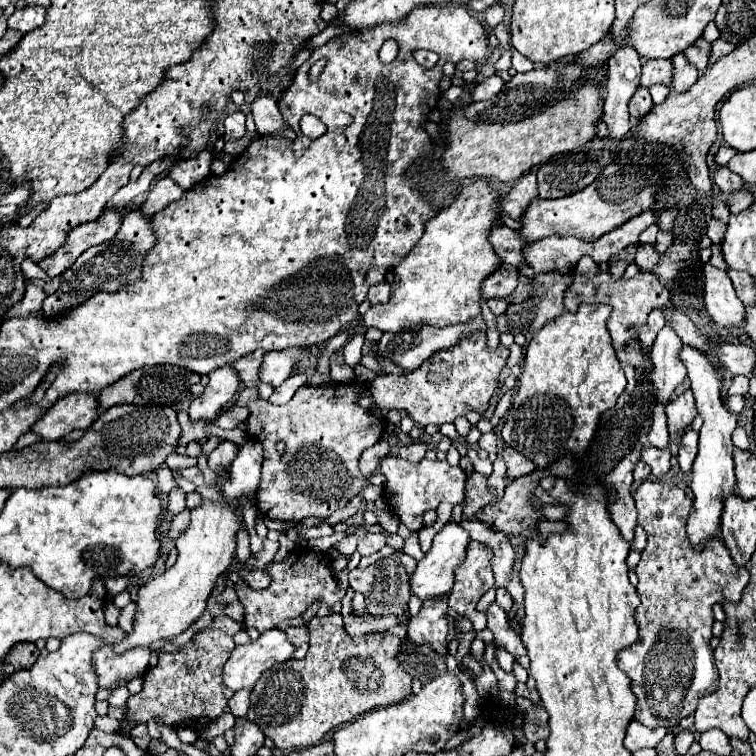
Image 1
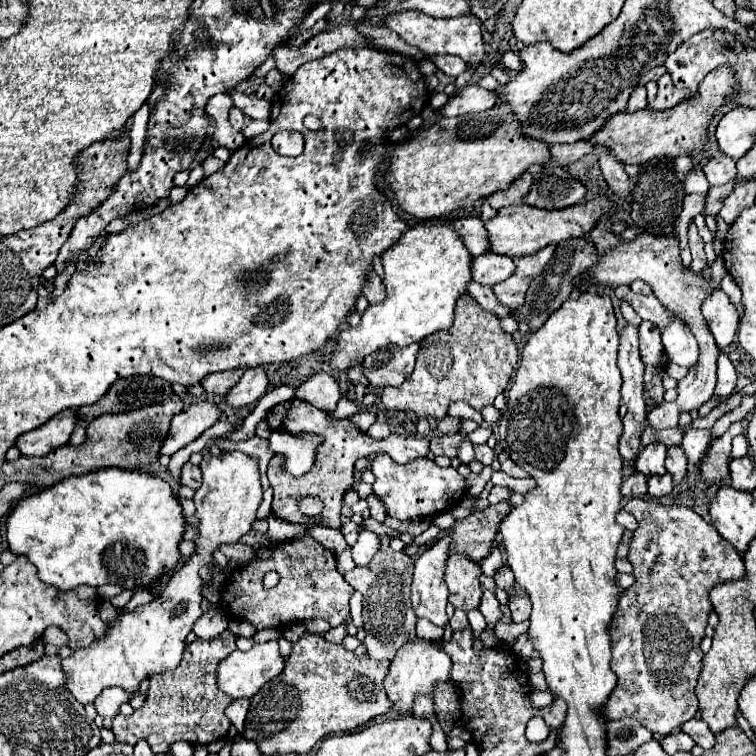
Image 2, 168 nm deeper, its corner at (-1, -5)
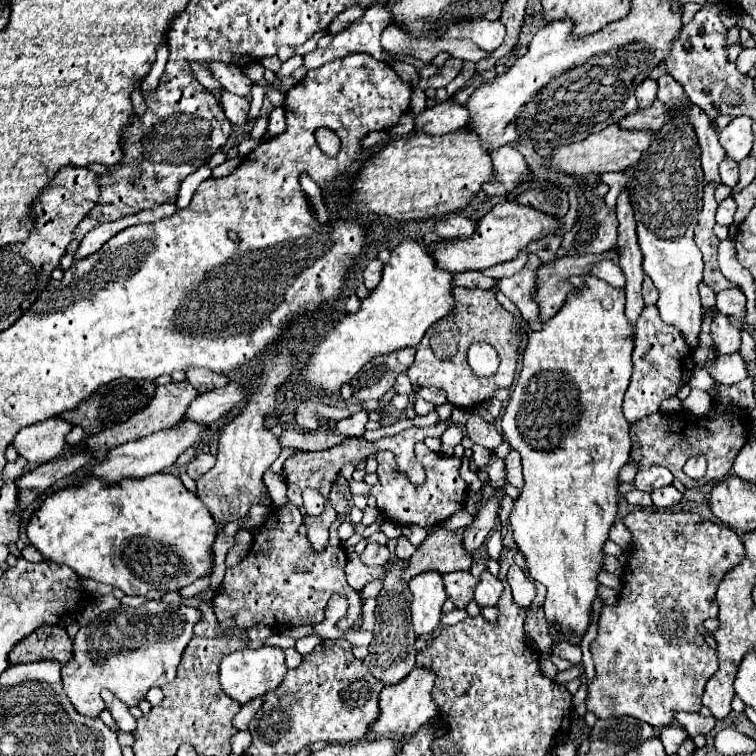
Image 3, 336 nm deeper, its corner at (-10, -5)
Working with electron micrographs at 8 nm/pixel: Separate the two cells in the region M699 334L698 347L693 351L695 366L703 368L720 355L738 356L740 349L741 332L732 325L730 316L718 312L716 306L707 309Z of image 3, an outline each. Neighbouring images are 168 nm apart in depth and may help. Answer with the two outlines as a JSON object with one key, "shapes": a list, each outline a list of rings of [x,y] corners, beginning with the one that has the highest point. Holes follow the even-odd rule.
{"shapes":[[[[712,306],[712,308],[708,308],[707,310],[708,312],[704,316],[701,325],[698,347],[693,351],[695,366],[703,369],[710,360],[714,360],[716,357],[720,356],[717,354],[716,345],[713,345],[711,334],[712,316],[717,309],[716,306]]],[[[718,312],[712,316],[711,334],[718,355],[738,356],[741,332],[732,325],[728,314]]]]}

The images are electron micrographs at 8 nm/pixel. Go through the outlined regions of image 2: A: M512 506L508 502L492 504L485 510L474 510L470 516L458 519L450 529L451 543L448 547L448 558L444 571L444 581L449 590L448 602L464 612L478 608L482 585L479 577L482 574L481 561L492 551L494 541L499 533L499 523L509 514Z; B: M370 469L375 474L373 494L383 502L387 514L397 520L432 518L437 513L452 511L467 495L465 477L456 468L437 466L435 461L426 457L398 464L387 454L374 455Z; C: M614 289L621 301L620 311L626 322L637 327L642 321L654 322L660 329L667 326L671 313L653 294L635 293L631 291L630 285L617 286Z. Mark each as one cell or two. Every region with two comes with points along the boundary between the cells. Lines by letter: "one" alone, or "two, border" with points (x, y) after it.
A: two, border (448, 553), (462, 553), (472, 561), (479, 563)
B: one
C: two, border (621, 301), (624, 299), (643, 320)

